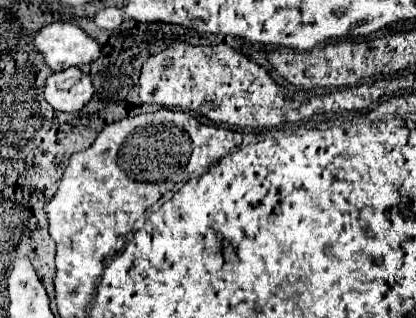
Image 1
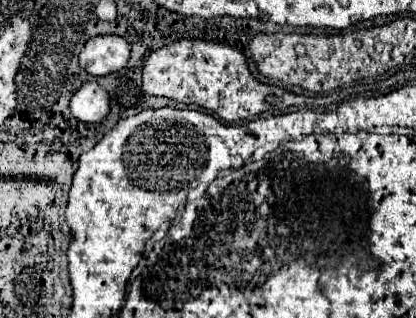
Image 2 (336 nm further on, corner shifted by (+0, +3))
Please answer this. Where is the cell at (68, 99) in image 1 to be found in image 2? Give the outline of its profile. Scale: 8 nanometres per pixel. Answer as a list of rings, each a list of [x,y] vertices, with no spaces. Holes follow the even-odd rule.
[[[89,81],[71,97],[69,107],[71,115],[83,123],[103,123],[109,115],[111,101],[101,85]]]

